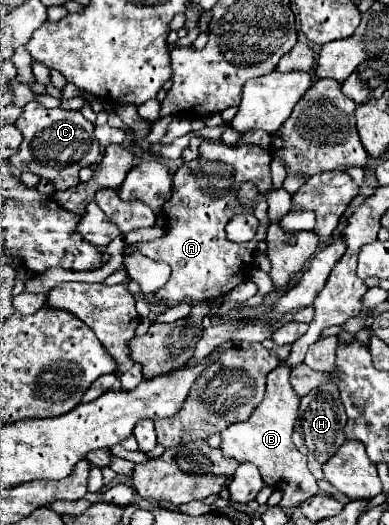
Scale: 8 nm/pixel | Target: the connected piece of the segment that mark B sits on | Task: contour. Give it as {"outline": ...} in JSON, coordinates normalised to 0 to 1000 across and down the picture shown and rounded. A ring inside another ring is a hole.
{"outline":[[[720,693],[710,705],[699,705],[689,716],[684,716],[684,754],[679,762],[658,773],[658,781],[648,785],[648,792],[632,800],[632,804],[602,804],[591,808],[576,823],[571,823],[571,861],[576,869],[586,872],[607,872],[612,880],[648,880],[668,903],[674,903],[674,914],[699,926],[699,930],[715,930],[730,937],[725,945],[725,956],[720,964],[766,964],[776,960],[781,952],[802,949],[812,937],[817,937],[817,922],[812,922],[812,910],[797,903],[792,888],[787,888],[787,869],[771,865],[751,842],[751,819],[756,819],[756,804],[761,804],[761,789],[766,789],[766,770],[771,770],[771,758],[761,754],[756,739],[746,735],[746,697],[735,693]]]}

